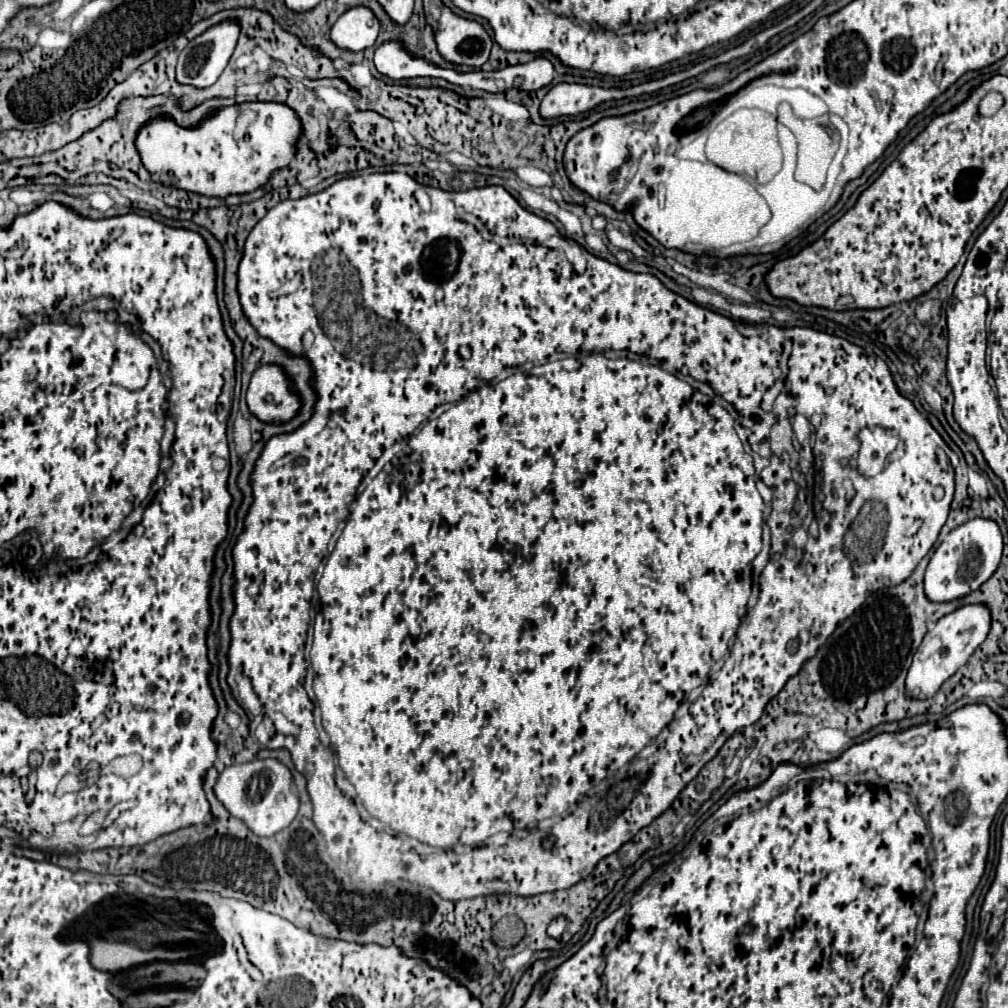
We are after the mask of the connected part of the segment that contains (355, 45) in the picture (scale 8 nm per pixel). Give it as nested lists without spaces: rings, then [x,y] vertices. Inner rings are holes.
[[[367,6],[349,8],[331,28],[331,40],[337,46],[353,52],[373,46],[377,34],[379,34],[379,18]]]

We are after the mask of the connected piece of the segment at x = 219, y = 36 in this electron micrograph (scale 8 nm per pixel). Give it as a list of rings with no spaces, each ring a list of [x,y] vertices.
[[[231,18],[231,20],[221,20],[213,26],[209,26],[203,34],[199,34],[197,38],[193,38],[185,48],[183,52],[179,54],[179,64],[177,64],[177,80],[183,82],[183,84],[193,84],[197,88],[205,88],[205,86],[211,86],[219,74],[225,70],[235,46],[237,46],[237,40],[241,36],[241,24],[237,18]]]

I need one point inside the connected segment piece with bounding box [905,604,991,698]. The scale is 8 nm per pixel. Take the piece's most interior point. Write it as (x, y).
(947, 647)

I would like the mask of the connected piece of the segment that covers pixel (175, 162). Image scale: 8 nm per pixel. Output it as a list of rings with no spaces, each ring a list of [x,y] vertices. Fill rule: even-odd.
[[[243,102],[239,104],[239,110],[237,104],[217,108],[193,128],[179,126],[167,114],[155,114],[137,130],[135,148],[141,156],[141,164],[155,182],[203,196],[225,198],[231,194],[249,194],[265,186],[273,172],[291,164],[301,136],[303,124],[297,112],[287,104]],[[245,110],[257,114],[251,124],[237,120]],[[235,128],[243,128],[243,132],[237,132],[235,136]]]

